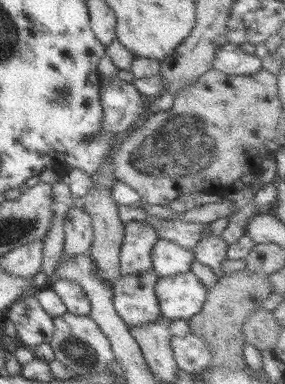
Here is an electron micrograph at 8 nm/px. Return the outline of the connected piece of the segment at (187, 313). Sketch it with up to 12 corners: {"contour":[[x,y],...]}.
{"contour":[[191,271],[155,284],[162,318],[191,319],[208,290]]}

